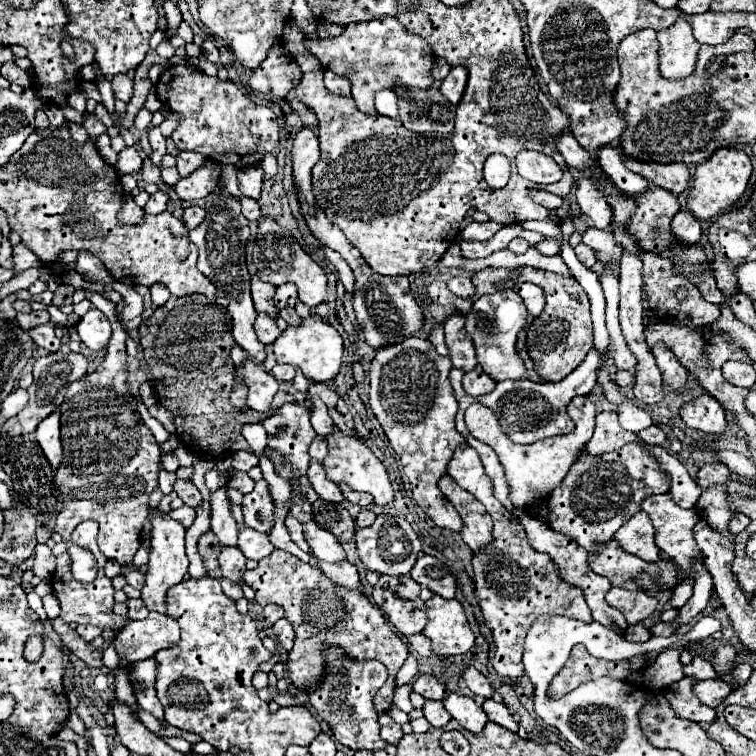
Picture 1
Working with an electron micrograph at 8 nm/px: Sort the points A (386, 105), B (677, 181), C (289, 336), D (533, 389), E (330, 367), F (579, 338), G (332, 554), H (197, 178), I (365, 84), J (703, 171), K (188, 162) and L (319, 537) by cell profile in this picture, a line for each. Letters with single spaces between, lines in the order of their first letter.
A
B
C E
D
F
G L
H
I
J
K

